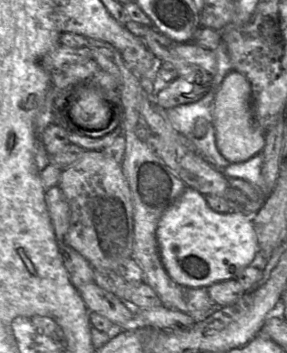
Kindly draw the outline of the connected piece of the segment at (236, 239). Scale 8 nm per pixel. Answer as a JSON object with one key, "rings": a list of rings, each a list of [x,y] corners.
{"rings":[[[187,187],[160,218],[156,237],[165,270],[173,280],[185,286],[207,288],[220,281],[235,279],[237,272],[249,265],[264,267],[264,260],[260,260],[252,215],[241,209],[218,213],[208,205],[205,195],[191,187]]]}

